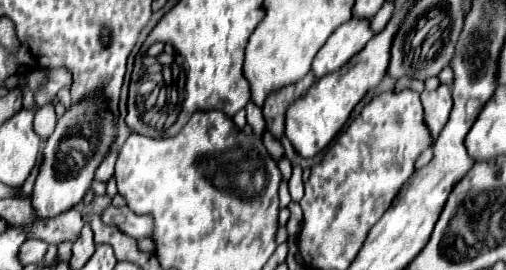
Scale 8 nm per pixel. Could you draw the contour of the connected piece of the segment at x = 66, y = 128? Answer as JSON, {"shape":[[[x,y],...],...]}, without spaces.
{"shape":[[[90,95],[90,99],[80,99],[66,109],[42,149],[40,171],[30,195],[36,219],[54,219],[82,201],[90,189],[98,165],[108,155],[110,145],[116,141],[114,123],[116,115],[110,111],[106,95]]]}

